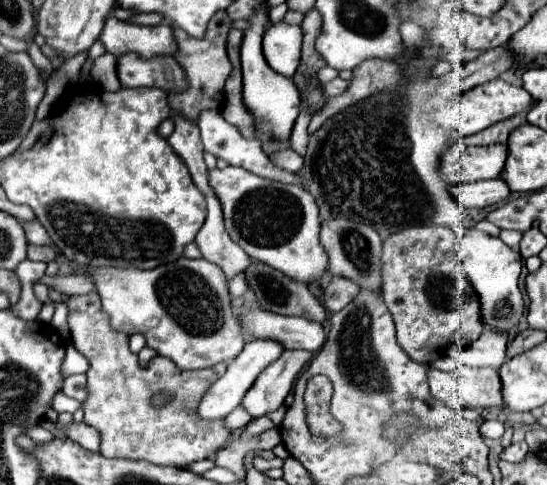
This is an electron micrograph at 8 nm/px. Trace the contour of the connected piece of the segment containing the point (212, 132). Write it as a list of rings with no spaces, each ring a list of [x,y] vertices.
[[[201,111],[199,119],[197,119],[197,125],[201,129],[201,141],[205,145],[205,151],[213,153],[217,159],[225,159],[229,165],[235,165],[235,167],[243,167],[255,175],[261,175],[261,177],[267,177],[267,179],[273,179],[273,181],[281,181],[281,183],[295,183],[295,185],[301,185],[299,177],[293,175],[293,173],[287,173],[279,167],[275,167],[269,157],[263,153],[261,149],[261,143],[257,139],[245,139],[241,137],[241,133],[237,131],[237,127],[233,127],[231,123],[227,123],[223,119],[221,113],[217,111]]]

